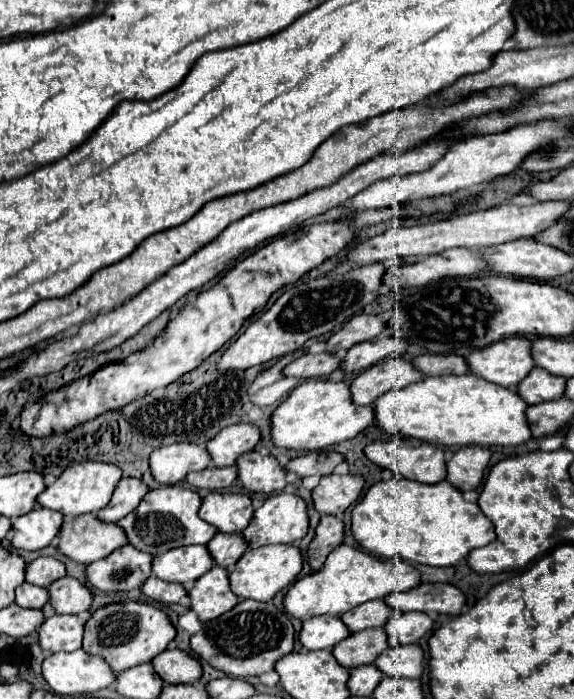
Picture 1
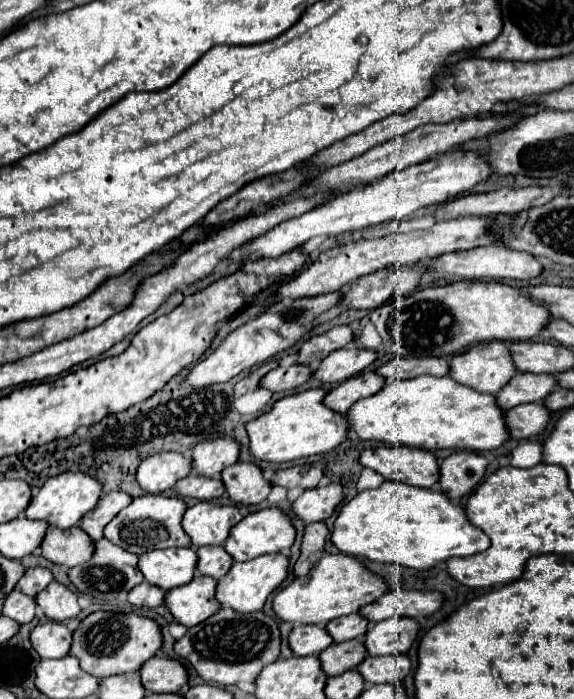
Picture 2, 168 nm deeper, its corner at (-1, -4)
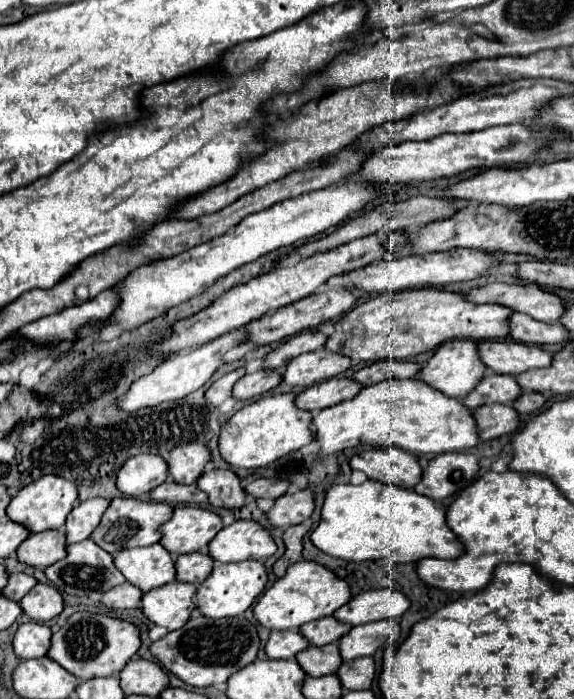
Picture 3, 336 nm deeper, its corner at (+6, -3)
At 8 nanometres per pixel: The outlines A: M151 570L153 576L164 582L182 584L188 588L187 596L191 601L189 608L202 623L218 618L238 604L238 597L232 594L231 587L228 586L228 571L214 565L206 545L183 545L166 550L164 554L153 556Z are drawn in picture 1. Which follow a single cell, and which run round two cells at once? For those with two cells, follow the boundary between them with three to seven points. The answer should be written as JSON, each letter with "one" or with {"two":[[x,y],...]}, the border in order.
{"A":{"two":[[214,565],[205,571],[189,588]]}}

